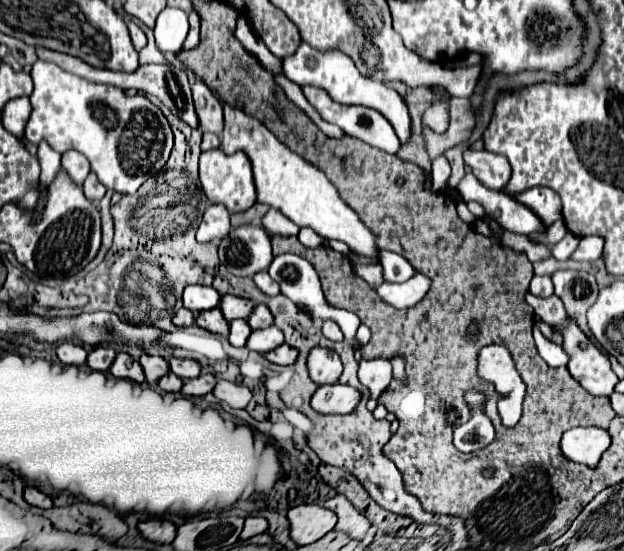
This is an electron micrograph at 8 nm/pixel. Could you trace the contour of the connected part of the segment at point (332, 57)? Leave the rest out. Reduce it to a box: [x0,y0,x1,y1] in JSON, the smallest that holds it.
[282,43,412,143]

